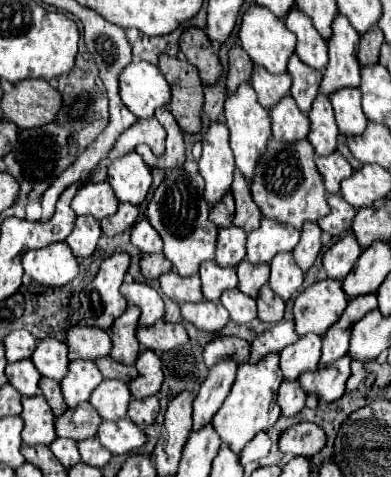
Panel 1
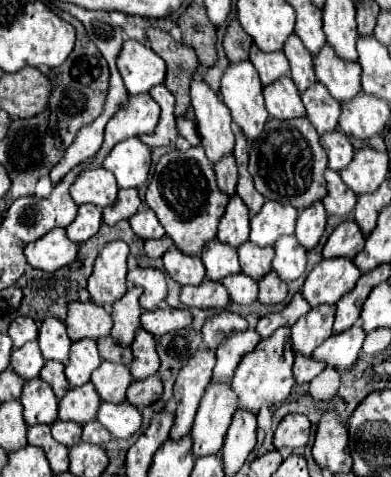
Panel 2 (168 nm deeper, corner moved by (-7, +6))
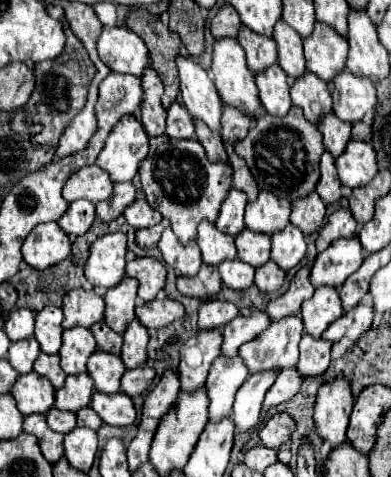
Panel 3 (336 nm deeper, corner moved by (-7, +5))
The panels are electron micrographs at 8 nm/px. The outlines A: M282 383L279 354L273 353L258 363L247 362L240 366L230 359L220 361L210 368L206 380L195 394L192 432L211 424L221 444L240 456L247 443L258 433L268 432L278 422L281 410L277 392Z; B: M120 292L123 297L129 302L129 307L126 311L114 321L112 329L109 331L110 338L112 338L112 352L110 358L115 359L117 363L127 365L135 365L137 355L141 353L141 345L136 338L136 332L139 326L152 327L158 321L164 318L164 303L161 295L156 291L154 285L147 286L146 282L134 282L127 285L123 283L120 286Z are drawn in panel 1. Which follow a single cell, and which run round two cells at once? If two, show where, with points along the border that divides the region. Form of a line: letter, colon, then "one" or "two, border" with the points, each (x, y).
A: two, border (238, 365), (231, 388), (219, 409), (211, 418), (211, 423)
B: two, border (129, 304), (134, 304), (140, 311), (138, 317), (139, 325)

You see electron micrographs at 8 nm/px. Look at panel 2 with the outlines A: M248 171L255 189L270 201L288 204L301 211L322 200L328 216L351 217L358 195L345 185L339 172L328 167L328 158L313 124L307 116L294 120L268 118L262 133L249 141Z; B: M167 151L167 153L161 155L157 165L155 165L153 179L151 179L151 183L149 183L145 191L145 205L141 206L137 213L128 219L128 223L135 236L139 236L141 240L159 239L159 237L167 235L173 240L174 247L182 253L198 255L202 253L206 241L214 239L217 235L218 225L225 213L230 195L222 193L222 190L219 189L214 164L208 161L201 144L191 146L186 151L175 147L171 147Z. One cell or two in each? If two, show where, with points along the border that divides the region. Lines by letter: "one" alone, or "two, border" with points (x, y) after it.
A: two, border (327, 166), (323, 171), (326, 195), (321, 199)
B: two, border (145, 205), (154, 212), (166, 234)

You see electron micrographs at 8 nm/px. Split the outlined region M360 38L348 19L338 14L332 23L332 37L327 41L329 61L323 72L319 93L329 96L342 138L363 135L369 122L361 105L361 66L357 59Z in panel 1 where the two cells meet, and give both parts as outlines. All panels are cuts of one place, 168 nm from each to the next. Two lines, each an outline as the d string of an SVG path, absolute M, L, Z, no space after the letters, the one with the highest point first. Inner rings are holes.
M344 15L332 23L332 37L327 41L328 65L325 68L319 93L332 96L344 88L360 88L361 66L357 56L361 36Z
M360 88L340 89L329 98L336 117L340 137L363 135L369 119L367 119L362 109Z

